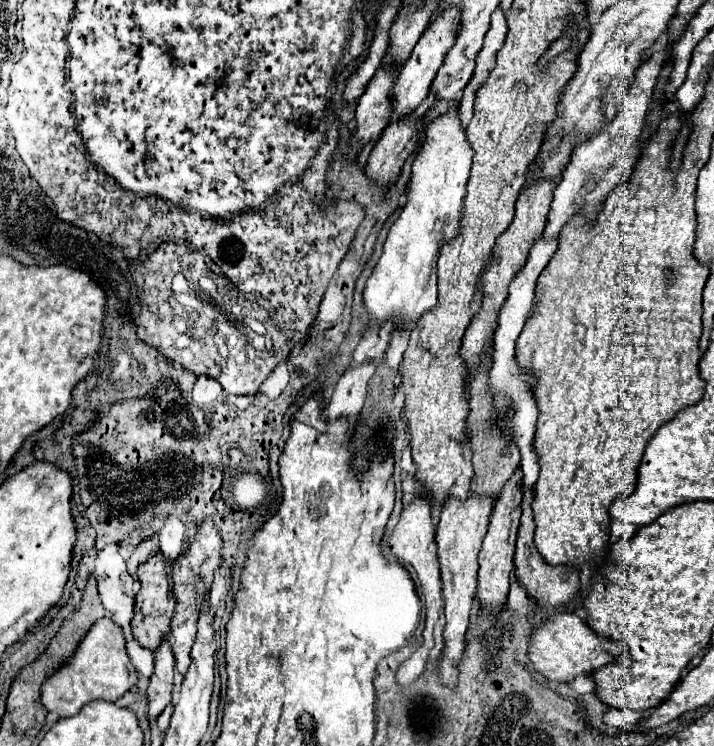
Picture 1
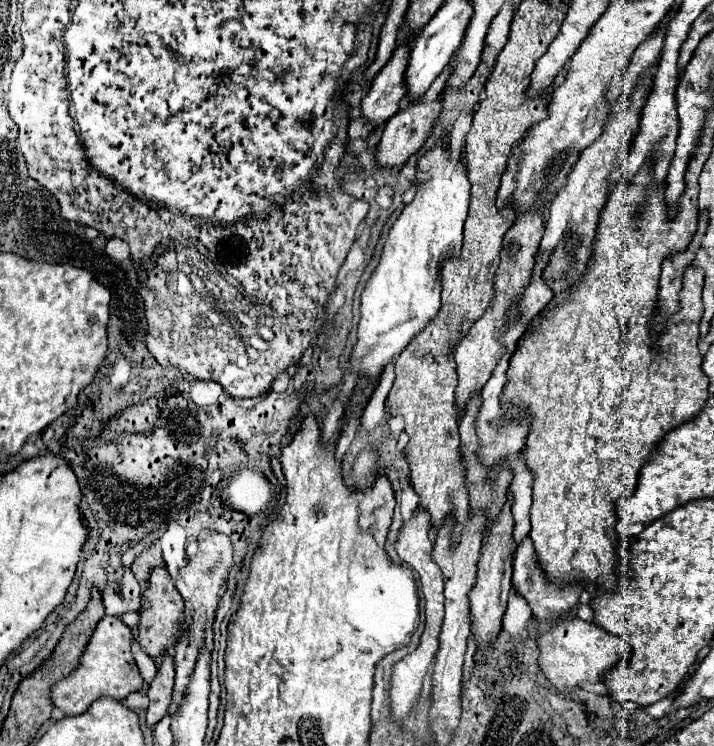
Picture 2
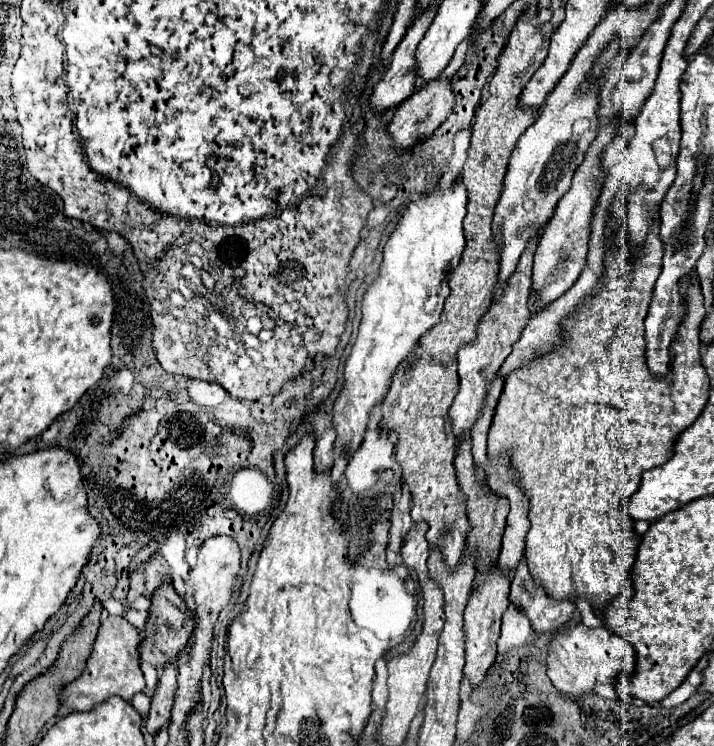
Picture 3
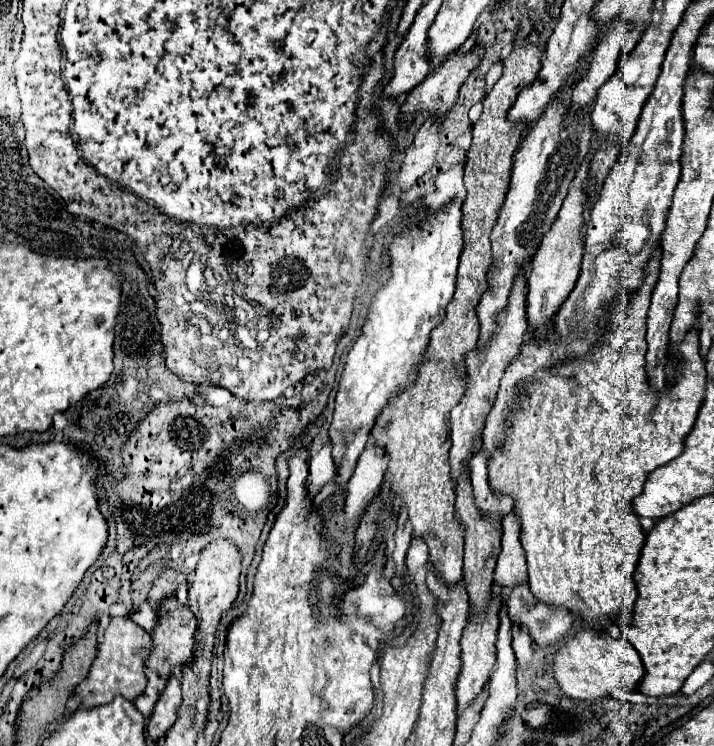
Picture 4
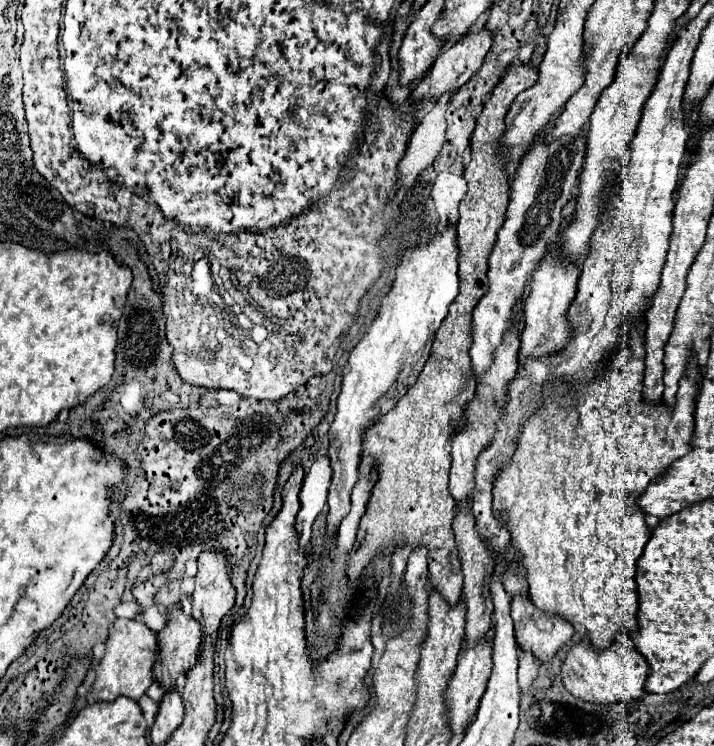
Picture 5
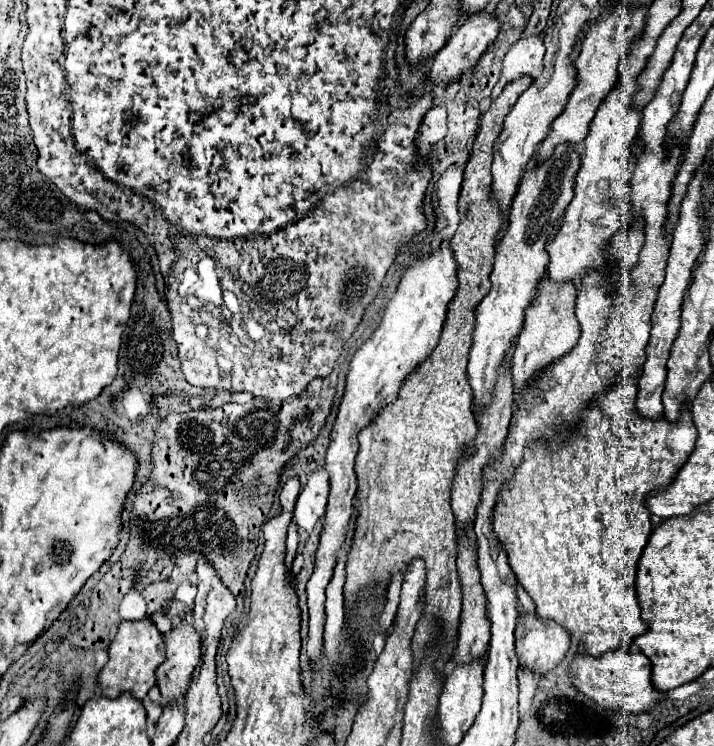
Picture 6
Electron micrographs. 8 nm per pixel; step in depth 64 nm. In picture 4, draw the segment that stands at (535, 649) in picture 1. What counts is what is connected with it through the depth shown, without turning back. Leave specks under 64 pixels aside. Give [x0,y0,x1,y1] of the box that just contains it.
[554,628,644,700]

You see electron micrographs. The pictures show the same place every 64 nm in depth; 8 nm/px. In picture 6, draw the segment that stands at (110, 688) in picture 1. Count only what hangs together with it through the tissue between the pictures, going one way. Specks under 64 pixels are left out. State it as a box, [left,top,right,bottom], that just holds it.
[100,618,166,700]

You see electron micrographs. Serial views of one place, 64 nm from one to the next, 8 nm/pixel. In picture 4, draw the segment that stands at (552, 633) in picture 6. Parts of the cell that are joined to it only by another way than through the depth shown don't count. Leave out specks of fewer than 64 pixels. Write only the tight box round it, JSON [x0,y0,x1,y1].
[506,584,572,648]

